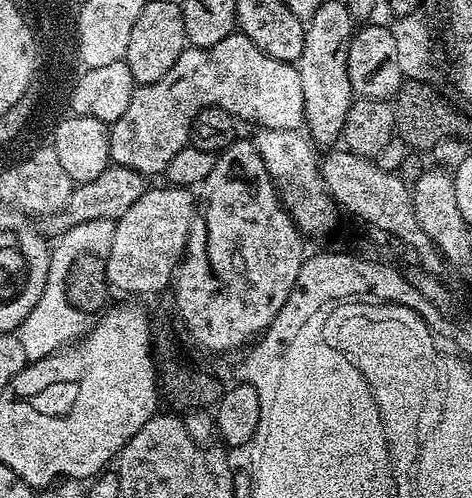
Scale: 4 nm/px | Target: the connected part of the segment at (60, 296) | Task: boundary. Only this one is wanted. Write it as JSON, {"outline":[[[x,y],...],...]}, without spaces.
{"outline":[[[92,219],[89,223],[80,223],[72,227],[61,237],[53,242],[48,263],[48,279],[40,299],[36,299],[36,307],[28,311],[28,319],[20,323],[17,335],[24,346],[24,355],[27,362],[39,361],[48,355],[52,355],[58,349],[65,349],[73,345],[87,332],[88,317],[81,313],[66,297],[66,280],[72,263],[76,263],[78,257],[89,253],[104,255],[112,247],[112,235],[114,234],[114,222],[108,219]]]}

